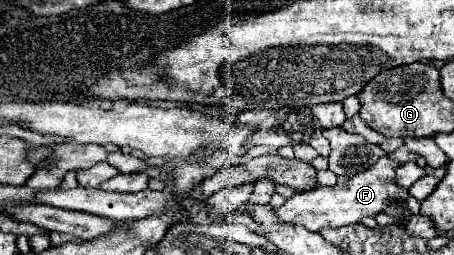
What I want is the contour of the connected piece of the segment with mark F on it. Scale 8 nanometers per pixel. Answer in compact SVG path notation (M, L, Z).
M384 156L380 158L370 170L364 170L354 176L338 178L336 186L330 188L314 188L308 192L296 192L292 198L288 198L280 208L276 208L278 218L290 224L300 224L310 232L318 232L320 228L340 228L348 224L358 224L362 218L378 216L386 210L388 204L398 204L408 200L408 190L402 190L396 184L394 170L398 168L398 162Z

